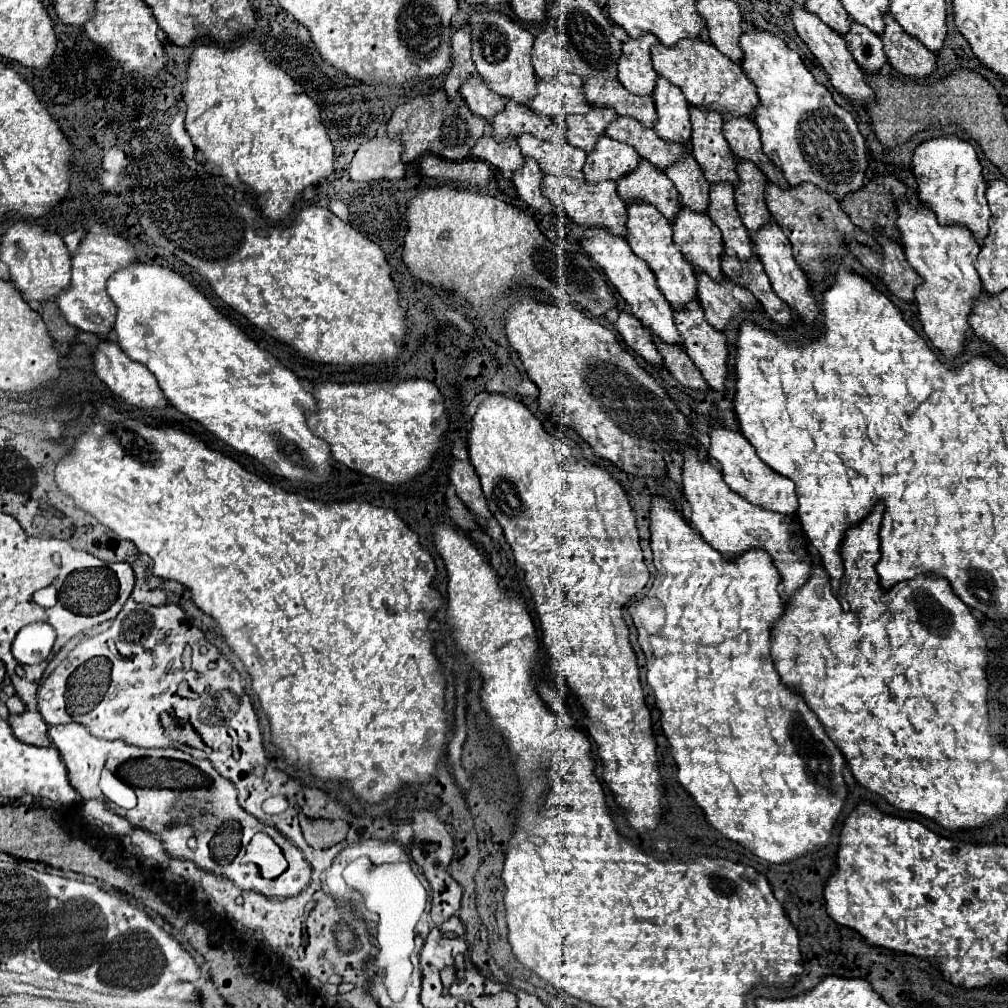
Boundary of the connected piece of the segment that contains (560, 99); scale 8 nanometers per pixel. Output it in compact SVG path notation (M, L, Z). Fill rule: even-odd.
M564 75L552 79L540 79L534 99L528 101L528 107L536 113L556 117L566 113L586 113L588 103L582 95L582 83L578 75Z

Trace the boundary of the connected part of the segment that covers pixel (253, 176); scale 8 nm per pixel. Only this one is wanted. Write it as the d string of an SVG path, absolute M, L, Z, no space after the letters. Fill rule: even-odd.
M246 41L234 47L198 43L188 63L184 103L186 131L194 147L204 153L206 161L220 169L228 185L250 191L262 211L274 221L286 219L294 199L306 185L316 185L322 177L332 173L332 141L322 125L318 105L302 93L302 87L290 75L266 59L266 51L258 41Z

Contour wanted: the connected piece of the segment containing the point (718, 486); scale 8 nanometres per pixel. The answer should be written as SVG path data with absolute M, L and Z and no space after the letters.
M686 443L686 447L682 449L682 457L682 493L692 505L690 521L700 531L700 535L726 557L736 557L738 553L750 547L766 549L782 575L784 597L788 593L792 595L802 583L806 583L806 579L810 577L810 555L806 541L802 537L794 537L794 517L760 509L756 505L750 505L746 499L738 497L738 493L734 493L722 481L722 473L714 467L714 463L702 453L702 449L696 443Z

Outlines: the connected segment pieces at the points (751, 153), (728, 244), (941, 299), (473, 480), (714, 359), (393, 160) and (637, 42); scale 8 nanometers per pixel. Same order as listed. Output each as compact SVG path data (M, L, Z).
M726 117L722 129L724 129L724 137L736 157L754 161L758 165L758 169L762 169L762 173L768 177L768 181L782 185L784 189L788 187L784 173L762 151L758 127L754 125L754 121L750 117Z
M714 183L710 187L710 205L708 217L720 227L724 247L730 255L740 259L750 259L754 255L748 229L742 225L734 205L734 189L730 183Z
M908 195L900 197L896 211L896 225L906 259L922 277L922 283L916 287L916 303L924 333L944 355L958 355L964 349L966 331L970 327L968 315L972 311L972 301L982 291L980 277L972 265L980 251L980 245L964 225L940 225L936 213L928 209L928 205L912 203Z
M456 459L448 469L448 477L450 477L450 483L456 487L456 495L464 501L464 505L472 513L476 513L482 519L492 517L492 513L486 507L486 499L480 491L478 475L476 475L474 467L470 465L470 461Z
M692 299L688 305L684 305L682 309L676 309L674 311L674 321L676 321L676 327L682 335L682 341L684 341L684 351L688 353L688 357L694 361L694 365L702 371L702 377L706 379L706 383L716 389L716 391L722 391L724 389L724 377L726 377L726 355L728 355L728 349L726 349L726 337L722 331L714 329L704 313L702 313L702 305L698 299Z
M372 137L364 141L352 161L350 161L350 179L352 181L372 181L372 179L400 179L404 175L404 163L400 159L402 143L400 137Z
M644 33L638 39L628 39L622 43L622 57L618 59L618 81L630 89L634 95L650 95L654 89L654 79L658 73L650 61L650 47L658 39Z

